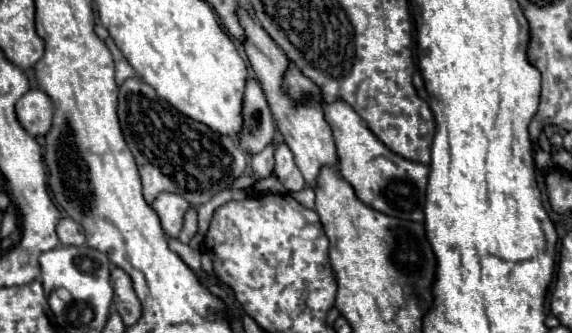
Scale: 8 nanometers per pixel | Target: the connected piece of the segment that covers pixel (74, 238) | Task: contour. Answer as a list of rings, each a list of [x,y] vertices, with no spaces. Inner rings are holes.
[[[62,218],[56,226],[56,234],[62,244],[72,244],[72,246],[82,246],[86,244],[86,236],[80,224],[76,224],[72,218]]]

